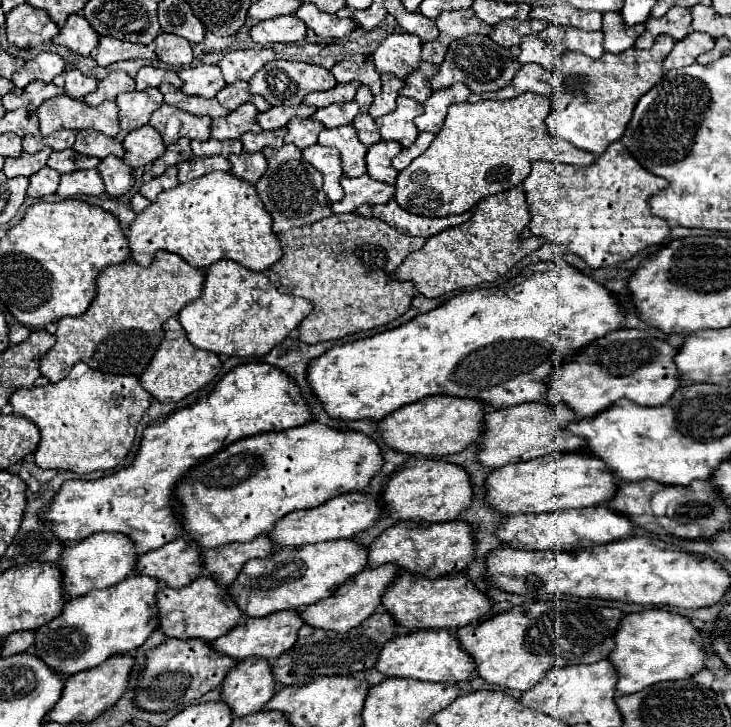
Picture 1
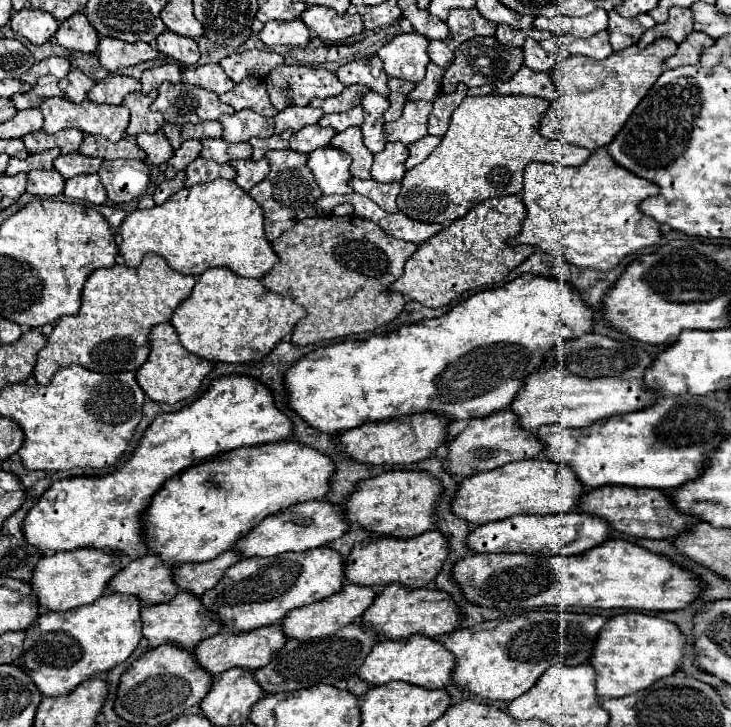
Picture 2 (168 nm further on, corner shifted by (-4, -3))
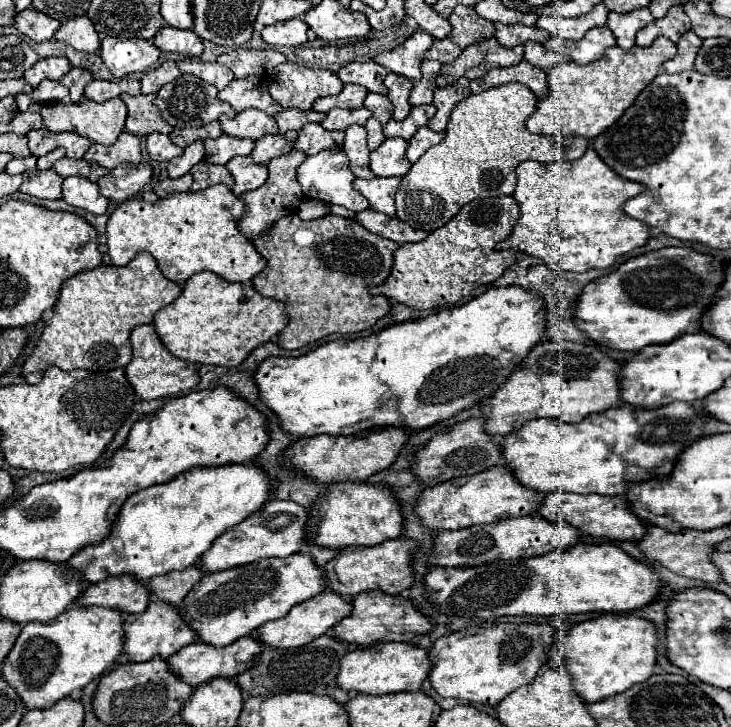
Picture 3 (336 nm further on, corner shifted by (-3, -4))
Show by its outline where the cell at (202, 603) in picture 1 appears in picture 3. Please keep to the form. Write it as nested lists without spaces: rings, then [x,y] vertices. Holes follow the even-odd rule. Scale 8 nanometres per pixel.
[[[150,600],[148,608],[140,614],[124,616],[124,654],[130,662],[146,662],[154,656],[168,660],[176,650],[196,642],[196,632],[180,618],[178,610],[166,602]]]

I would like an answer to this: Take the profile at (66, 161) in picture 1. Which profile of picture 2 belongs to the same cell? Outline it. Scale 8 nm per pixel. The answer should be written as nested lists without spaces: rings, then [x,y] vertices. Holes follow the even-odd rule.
[[[79,151],[77,153],[71,153],[71,155],[59,155],[53,161],[55,169],[65,179],[71,179],[75,175],[85,175],[85,173],[97,173],[101,163],[103,163],[103,159],[99,159],[99,157],[85,157]]]

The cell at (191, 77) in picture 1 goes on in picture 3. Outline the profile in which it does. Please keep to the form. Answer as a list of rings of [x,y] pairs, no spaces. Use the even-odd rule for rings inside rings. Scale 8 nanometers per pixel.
[[[182,60],[182,62],[178,62],[178,68],[182,72],[188,72],[188,74],[194,74],[194,76],[202,78],[204,82],[216,84],[218,90],[226,88],[234,80],[232,70],[228,70],[226,66],[222,66],[218,62],[192,62],[192,60]]]

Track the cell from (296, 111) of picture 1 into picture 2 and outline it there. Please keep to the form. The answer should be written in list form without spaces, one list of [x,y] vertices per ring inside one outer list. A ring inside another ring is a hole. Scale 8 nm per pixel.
[[[289,107],[281,113],[277,113],[275,119],[275,133],[281,133],[285,129],[293,129],[299,131],[307,125],[315,125],[321,119],[321,109],[313,109],[313,107]]]

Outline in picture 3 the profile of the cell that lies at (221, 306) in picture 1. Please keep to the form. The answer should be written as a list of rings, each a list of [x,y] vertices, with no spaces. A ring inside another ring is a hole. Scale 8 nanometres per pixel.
[[[198,272],[192,278],[188,278],[182,286],[182,294],[172,304],[162,308],[152,322],[156,334],[160,336],[162,344],[168,348],[172,356],[186,362],[194,362],[194,364],[212,364],[212,366],[226,366],[226,368],[242,364],[256,346],[274,340],[276,334],[286,324],[288,324],[288,318],[286,318],[284,302],[260,296],[250,282],[232,284],[216,276],[214,272]]]

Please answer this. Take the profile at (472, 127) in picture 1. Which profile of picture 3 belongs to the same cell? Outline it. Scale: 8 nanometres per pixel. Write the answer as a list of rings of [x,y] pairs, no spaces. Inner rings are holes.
[[[504,84],[458,102],[452,110],[446,138],[426,150],[402,178],[396,192],[396,216],[412,228],[432,232],[444,226],[470,200],[512,194],[516,166],[522,160],[550,164],[580,158],[588,150],[590,140],[582,136],[536,136],[526,130],[526,118],[536,104],[536,96],[524,84]]]

